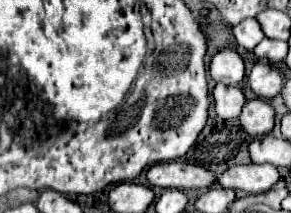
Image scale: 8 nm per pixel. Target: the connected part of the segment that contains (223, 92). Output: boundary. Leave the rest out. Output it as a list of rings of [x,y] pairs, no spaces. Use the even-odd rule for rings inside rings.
[[[216,83],[214,103],[216,103],[216,113],[222,119],[234,119],[234,117],[240,115],[242,105],[246,103],[246,97],[244,97],[244,91],[238,85]]]

